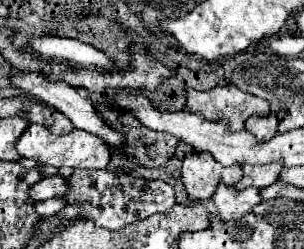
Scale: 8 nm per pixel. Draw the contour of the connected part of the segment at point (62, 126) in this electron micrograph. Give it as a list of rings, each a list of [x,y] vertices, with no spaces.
[[[45,107],[45,115],[47,113],[51,113],[51,117],[53,117],[53,121],[45,121],[53,131],[57,131],[57,133],[67,133],[67,131],[71,131],[73,129],[73,125],[71,125],[71,121],[67,119],[67,117],[63,117],[61,113],[57,113],[55,109],[51,109],[51,107]]]

